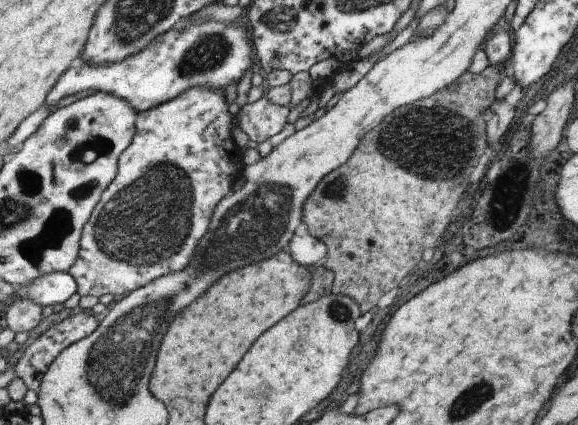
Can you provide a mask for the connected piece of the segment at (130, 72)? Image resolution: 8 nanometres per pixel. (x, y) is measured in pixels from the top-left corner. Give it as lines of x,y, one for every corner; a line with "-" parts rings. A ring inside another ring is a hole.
244,20
236,22
207,21
190,24
181,32
177,27
168,29
154,39
138,55
127,57
120,63
99,66
76,60
62,76
60,84
48,94
46,106
56,108
66,96
84,92
88,88
118,95
132,104
136,115
170,100
190,87
222,89
226,84
237,84
244,70
250,67
251,38

